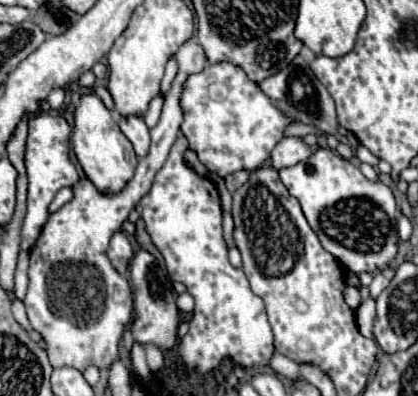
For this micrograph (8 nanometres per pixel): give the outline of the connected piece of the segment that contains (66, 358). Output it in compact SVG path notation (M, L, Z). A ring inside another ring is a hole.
M190 38L176 52L178 74L176 80L166 94L160 122L150 130L152 146L148 156L138 160L134 178L126 184L126 188L114 196L100 194L94 184L84 178L72 190L74 198L64 204L58 212L50 216L40 238L30 250L30 286L24 298L24 306L28 312L28 320L38 330L48 344L48 358L54 368L72 366L84 372L88 366L96 366L100 370L110 368L112 362L118 360L116 338L110 336L110 328L106 334L106 318L104 314L132 314L132 290L124 276L120 276L110 264L106 250L114 232L120 230L122 222L134 210L134 206L148 194L156 172L164 166L168 152L180 132L182 124L182 108L180 108L180 92L184 80L200 72L208 58L202 46Z

